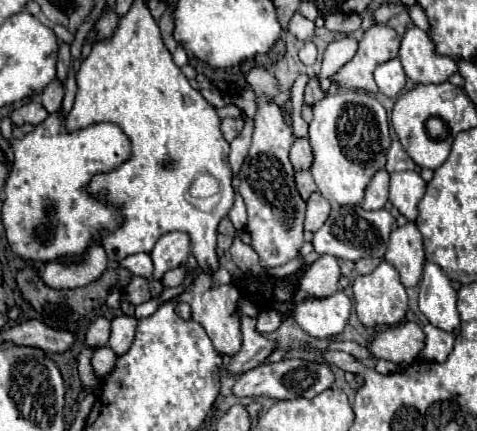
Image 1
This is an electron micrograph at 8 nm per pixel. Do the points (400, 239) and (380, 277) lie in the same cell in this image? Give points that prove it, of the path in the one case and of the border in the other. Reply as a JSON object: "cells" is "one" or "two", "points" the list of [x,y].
{"cells":"two","points":[[383,260],[386,260],[398,270],[400,281],[407,288]]}

